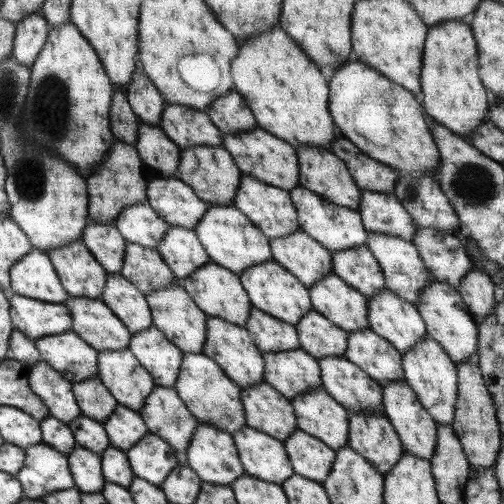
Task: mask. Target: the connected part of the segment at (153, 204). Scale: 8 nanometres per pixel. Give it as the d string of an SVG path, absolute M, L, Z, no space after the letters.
M149 173L145 194L148 205L168 225L187 230L194 230L209 207L177 178L159 178Z

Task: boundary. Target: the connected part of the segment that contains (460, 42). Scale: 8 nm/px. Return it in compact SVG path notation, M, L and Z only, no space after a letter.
M449 20L445 24L437 24L429 28L423 43L421 56L420 91L423 93L422 108L433 122L445 127L454 135L469 138L470 134L486 120L487 98L485 88L479 82L479 56L477 55L476 44L471 30L455 20Z

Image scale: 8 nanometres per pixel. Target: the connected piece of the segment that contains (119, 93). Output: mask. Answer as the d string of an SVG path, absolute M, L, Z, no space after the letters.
M115 87L113 91L109 108L109 126L112 137L115 141L134 147L139 121L130 110L124 90L121 87Z

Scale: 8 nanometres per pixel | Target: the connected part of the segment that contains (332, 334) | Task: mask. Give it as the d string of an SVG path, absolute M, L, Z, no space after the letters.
M313 309L301 316L295 328L300 349L316 361L326 356L344 354L348 333L330 324L324 316Z

